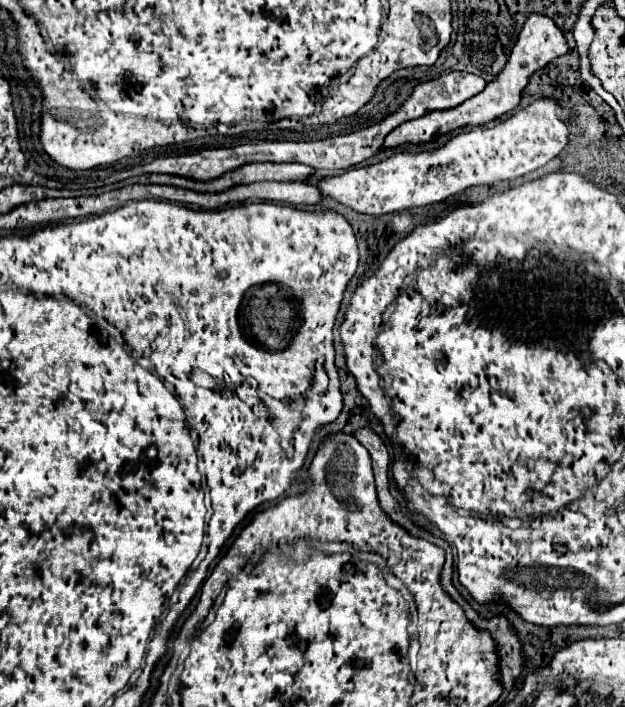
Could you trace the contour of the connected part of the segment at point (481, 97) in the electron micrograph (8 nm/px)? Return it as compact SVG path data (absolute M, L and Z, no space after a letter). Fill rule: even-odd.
M531 13L525 21L525 27L523 31L519 33L519 39L511 51L511 57L505 65L505 69L497 75L495 81L487 83L487 87L479 93L479 95L473 95L471 99L467 99L467 103L461 103L459 107L451 107L447 111L433 111L433 113L427 113L419 119L413 119L413 121L407 121L399 127L395 127L383 147L397 147L401 143L423 143L423 141L431 141L431 137L435 135L443 135L447 131L453 131L457 127L463 127L463 125L483 125L483 123L489 123L491 119L503 115L503 113L509 113L511 109L517 107L519 99L521 99L521 91L525 89L527 85L527 79L533 71L545 67L549 61L561 57L569 53L569 45L567 45L567 39L563 35L563 31L555 25L555 21L551 21L551 17L547 15L541 15L541 13Z

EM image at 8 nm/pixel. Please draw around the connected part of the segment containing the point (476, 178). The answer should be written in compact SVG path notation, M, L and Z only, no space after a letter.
M541 97L533 103L529 103L527 107L519 109L515 115L507 117L505 121L495 123L493 127L483 125L483 127L475 127L469 131L461 131L459 135L453 135L445 145L441 145L437 149L419 151L415 155L399 149L379 163L373 163L373 165L359 163L359 165L347 169L343 175L323 177L315 183L315 187L321 191L321 195L329 195L359 213L383 215L383 213L391 213L391 211L401 211L401 209L409 209L409 207L419 207L419 205L443 201L443 199L447 199L447 197L451 197L471 185L487 185L487 183L493 183L499 179L515 179L515 177L521 177L529 171L535 171L537 167L543 167L547 161L557 157L561 153L561 149L567 145L569 131L567 131L567 125L559 117L561 111L563 111L563 107L559 105L557 99Z

